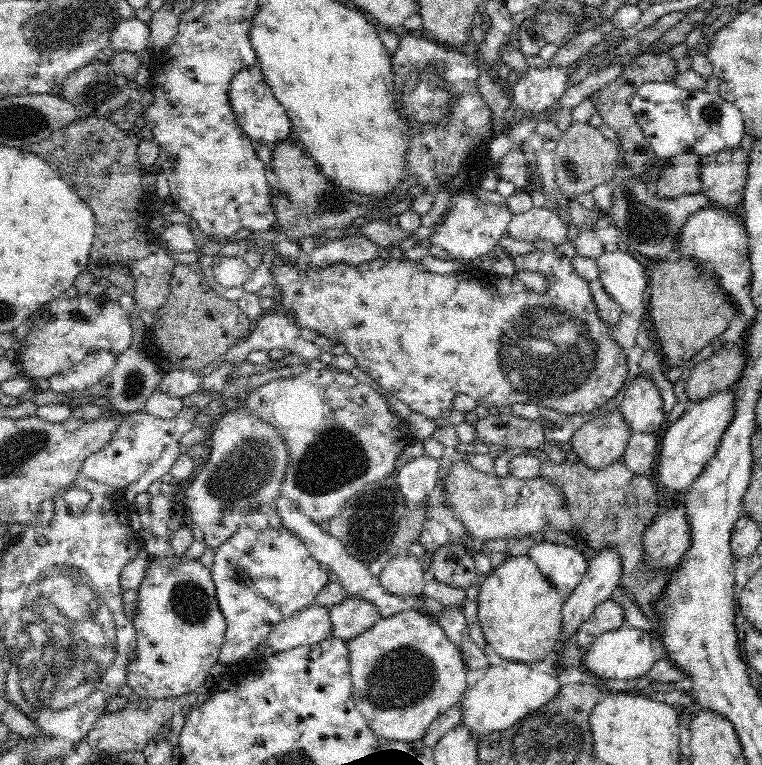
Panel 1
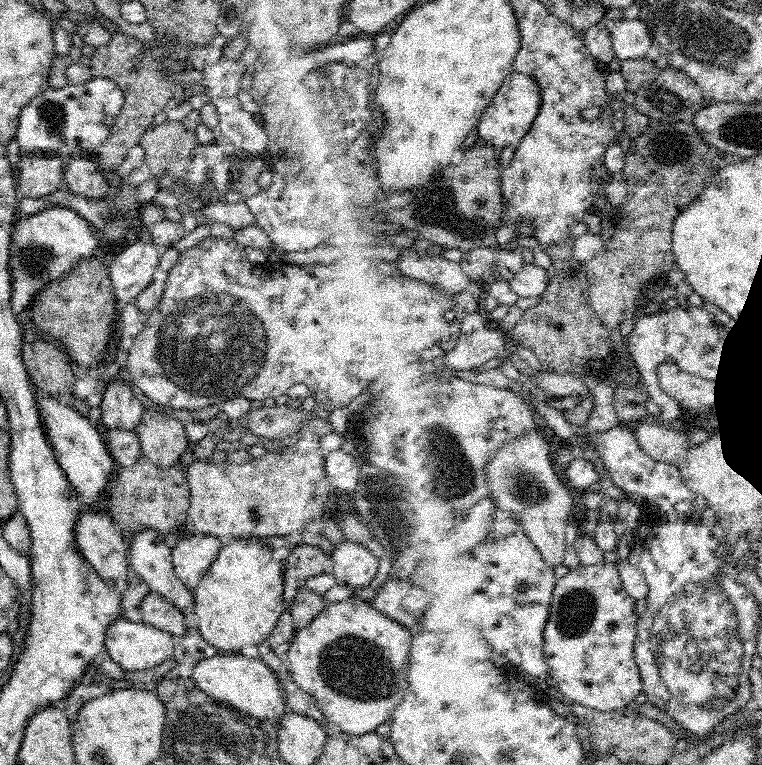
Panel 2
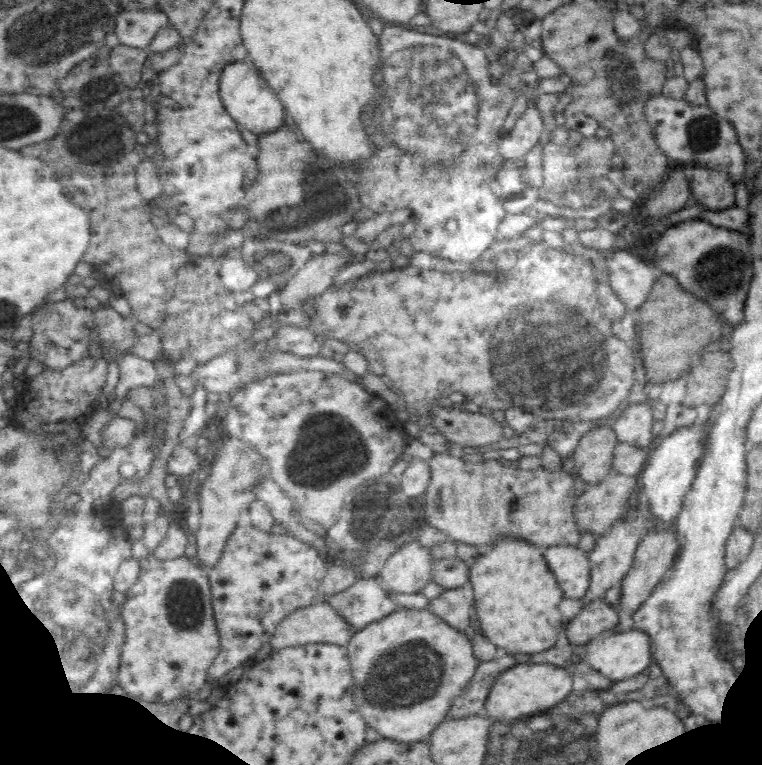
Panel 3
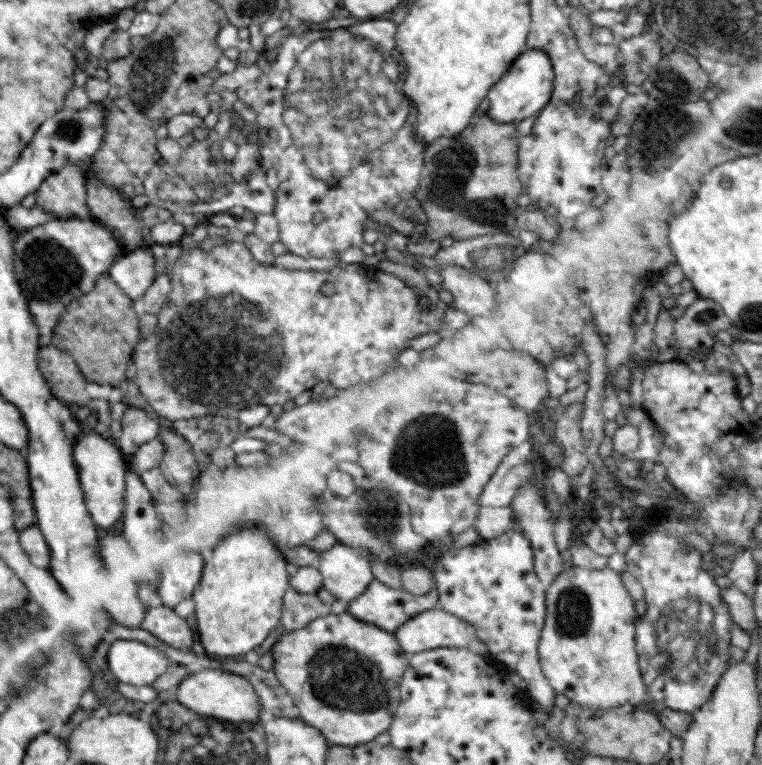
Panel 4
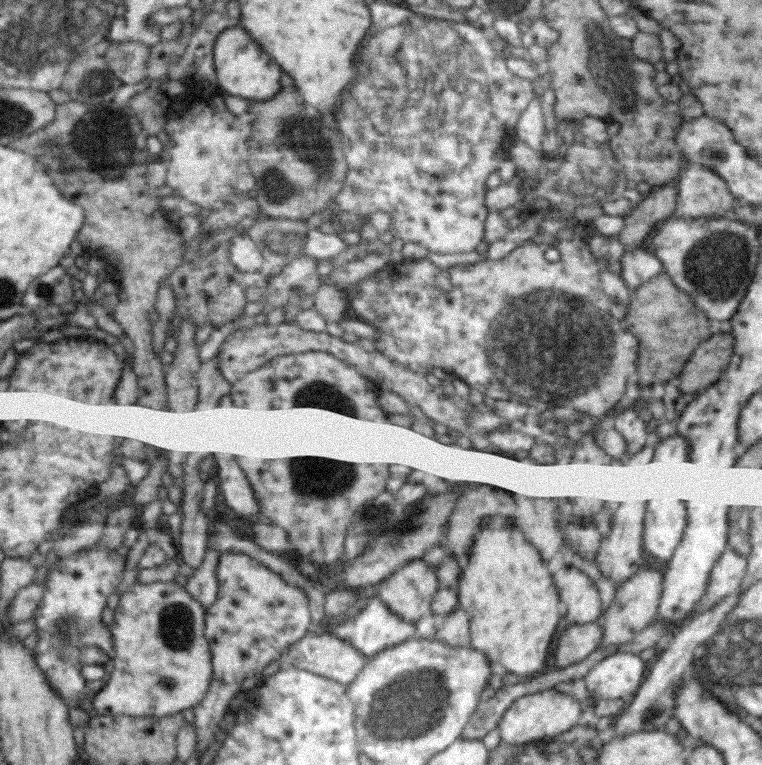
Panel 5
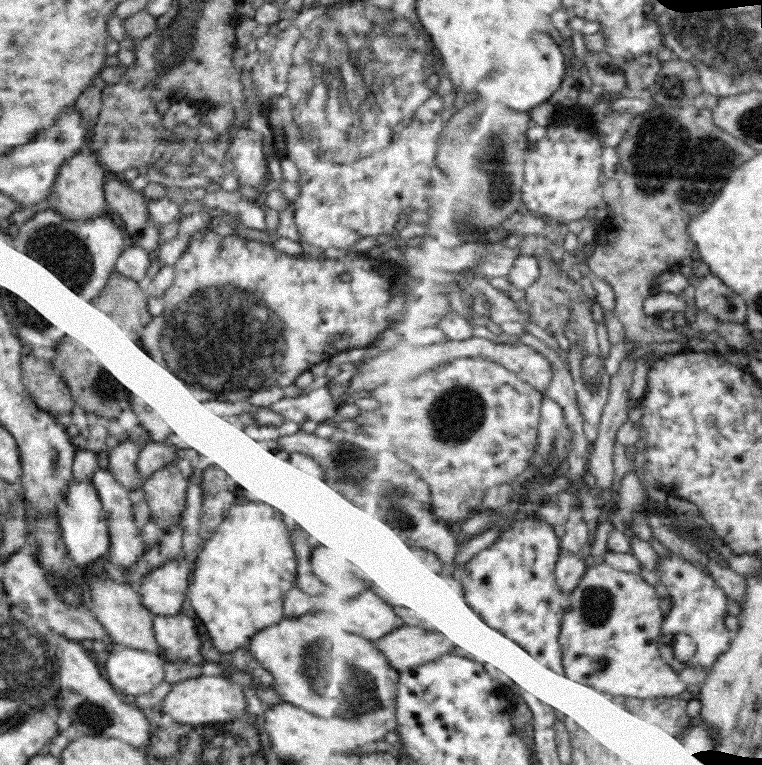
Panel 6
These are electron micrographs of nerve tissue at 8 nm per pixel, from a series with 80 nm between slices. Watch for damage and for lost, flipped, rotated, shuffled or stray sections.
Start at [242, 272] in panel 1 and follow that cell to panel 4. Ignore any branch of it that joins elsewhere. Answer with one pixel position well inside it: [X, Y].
[530, 270]

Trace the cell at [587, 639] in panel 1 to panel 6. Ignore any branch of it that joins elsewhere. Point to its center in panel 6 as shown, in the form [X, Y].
[177, 635]

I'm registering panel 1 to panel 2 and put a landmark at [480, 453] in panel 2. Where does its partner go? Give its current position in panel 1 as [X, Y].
[283, 444]

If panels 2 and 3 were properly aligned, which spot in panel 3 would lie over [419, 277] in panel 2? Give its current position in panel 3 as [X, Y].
[344, 268]

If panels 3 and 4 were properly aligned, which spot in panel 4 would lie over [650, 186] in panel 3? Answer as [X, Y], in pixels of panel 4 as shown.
[118, 180]

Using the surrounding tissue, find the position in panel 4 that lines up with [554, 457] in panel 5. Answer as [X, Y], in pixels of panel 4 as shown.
[215, 464]

